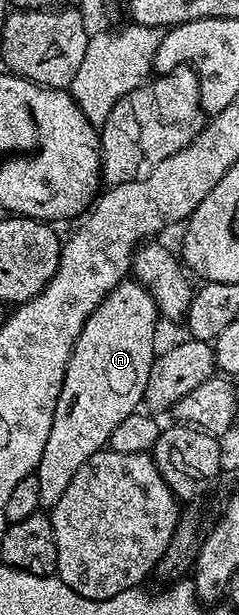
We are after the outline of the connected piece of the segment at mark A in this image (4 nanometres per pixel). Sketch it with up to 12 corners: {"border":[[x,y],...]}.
{"border":[[119,282],[66,364],[34,471],[41,507],[141,409],[154,300]]}

